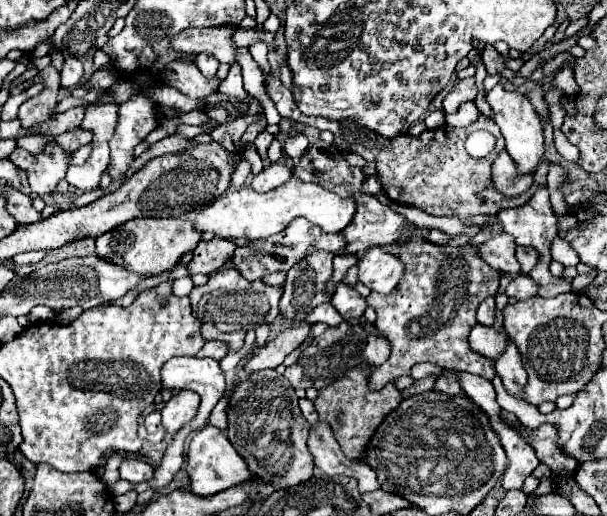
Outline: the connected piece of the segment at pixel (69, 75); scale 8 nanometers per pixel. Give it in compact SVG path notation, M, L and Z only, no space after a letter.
M67 57L61 71L61 87L73 89L83 79L83 63L77 57Z

